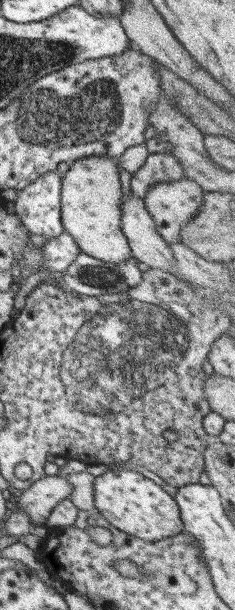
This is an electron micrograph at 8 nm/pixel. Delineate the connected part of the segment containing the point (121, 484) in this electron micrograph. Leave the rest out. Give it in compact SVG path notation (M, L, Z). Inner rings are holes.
M107 470L94 477L92 490L95 511L107 523L123 533L152 542L183 532L178 505L173 496L138 472Z

